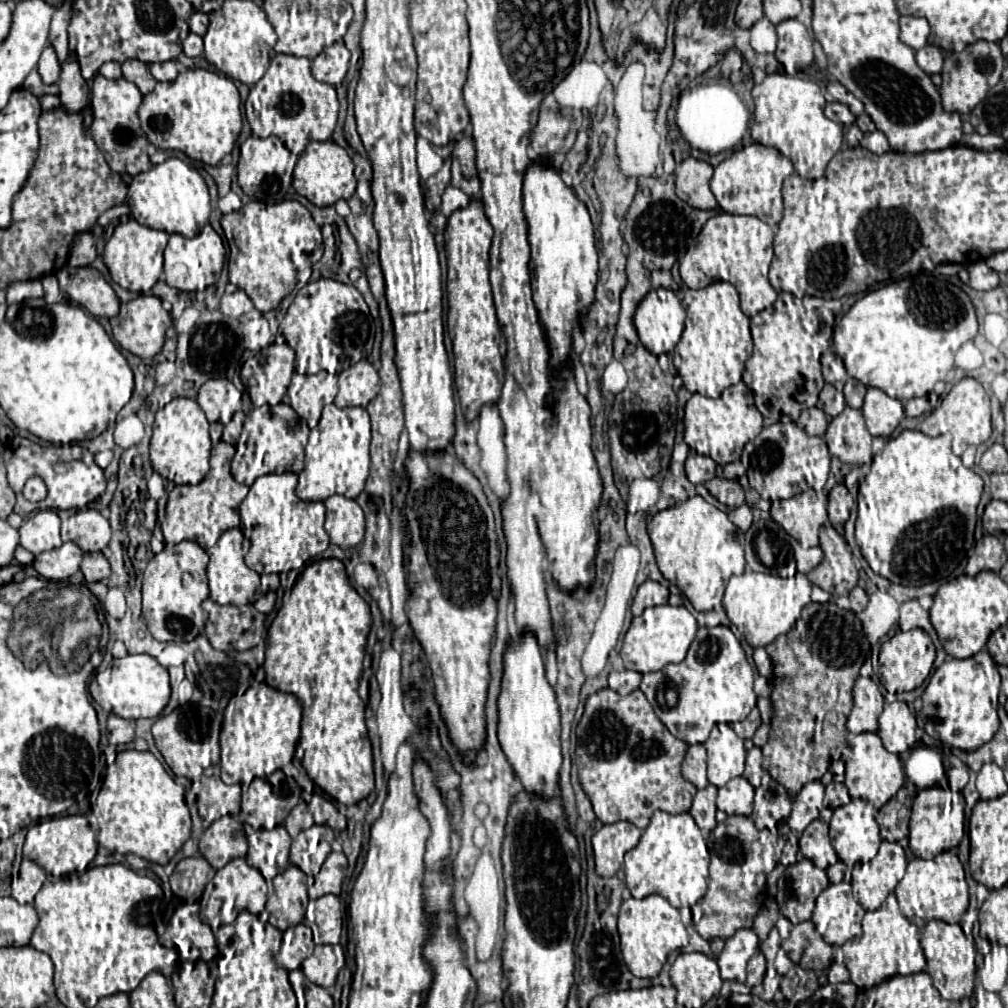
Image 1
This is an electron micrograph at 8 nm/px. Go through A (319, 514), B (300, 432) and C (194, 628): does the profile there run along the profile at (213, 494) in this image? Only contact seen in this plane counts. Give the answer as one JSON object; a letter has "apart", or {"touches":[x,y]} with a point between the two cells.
{"A":{"touches":[240,505]},"B":{"touches":[232,474]},"C":{"touches":[187,540]}}

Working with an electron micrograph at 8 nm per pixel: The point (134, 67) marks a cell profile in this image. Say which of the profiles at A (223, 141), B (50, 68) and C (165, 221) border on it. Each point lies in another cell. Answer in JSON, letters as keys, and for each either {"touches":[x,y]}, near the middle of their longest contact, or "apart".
{"A":{"touches":[152,89]},"B":"apart","C":"apart"}

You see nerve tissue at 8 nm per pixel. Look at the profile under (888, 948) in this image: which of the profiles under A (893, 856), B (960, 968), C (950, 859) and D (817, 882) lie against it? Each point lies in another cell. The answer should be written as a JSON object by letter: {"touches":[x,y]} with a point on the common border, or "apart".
{"A":{"touches":[881,904]},"B":{"touches":[922,949]},"C":{"touches":[904,914]},"D":"apart"}

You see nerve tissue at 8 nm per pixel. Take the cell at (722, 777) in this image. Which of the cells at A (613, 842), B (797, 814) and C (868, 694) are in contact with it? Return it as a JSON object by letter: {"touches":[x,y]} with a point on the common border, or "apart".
{"A":"apart","B":"apart","C":"apart"}

